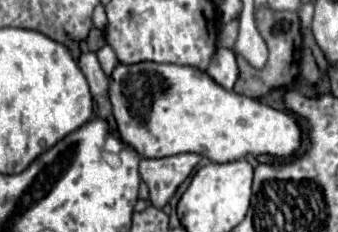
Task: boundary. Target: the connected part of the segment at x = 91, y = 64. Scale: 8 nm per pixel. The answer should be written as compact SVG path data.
M84 50L78 58L78 64L90 84L90 92L94 96L94 100L98 102L98 110L100 110L100 116L108 120L110 128L116 132L116 122L114 122L114 116L112 116L112 110L110 110L110 100L108 100L108 78L106 74L102 72L100 64L98 64L98 58L94 52L90 50Z

